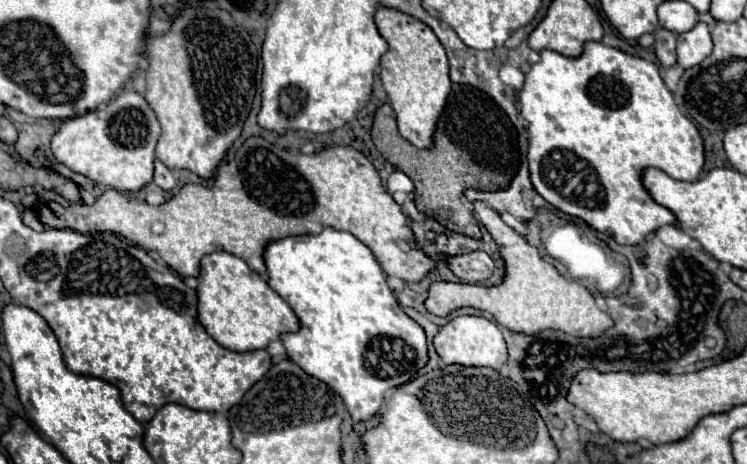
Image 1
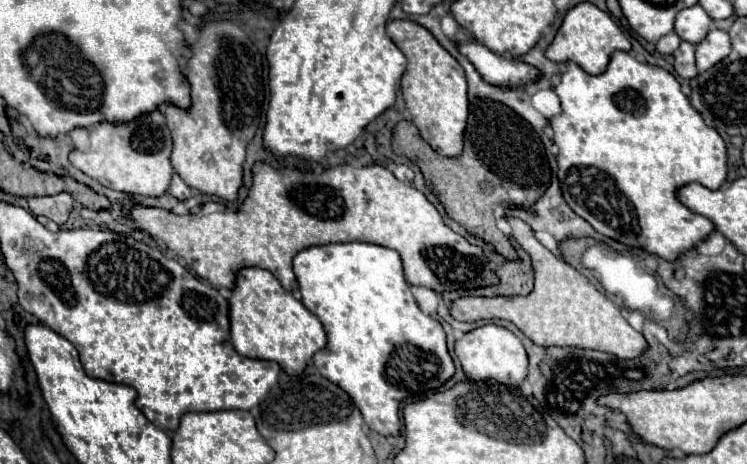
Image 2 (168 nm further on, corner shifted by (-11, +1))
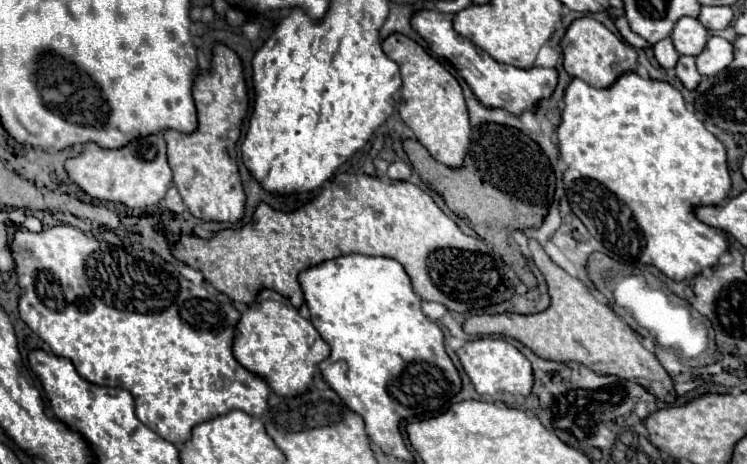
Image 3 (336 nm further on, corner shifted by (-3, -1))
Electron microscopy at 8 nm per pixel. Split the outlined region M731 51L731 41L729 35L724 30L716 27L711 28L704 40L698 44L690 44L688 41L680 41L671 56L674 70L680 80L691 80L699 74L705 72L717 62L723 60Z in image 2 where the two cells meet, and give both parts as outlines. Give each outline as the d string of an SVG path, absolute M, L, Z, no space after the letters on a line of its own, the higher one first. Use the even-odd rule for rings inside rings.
M711 28L704 40L695 45L695 63L698 73L705 72L723 60L731 51L729 35L724 30Z
M680 41L680 45L671 56L671 61L682 81L683 78L686 78L685 81L691 80L699 74L695 63L695 45L688 41Z

